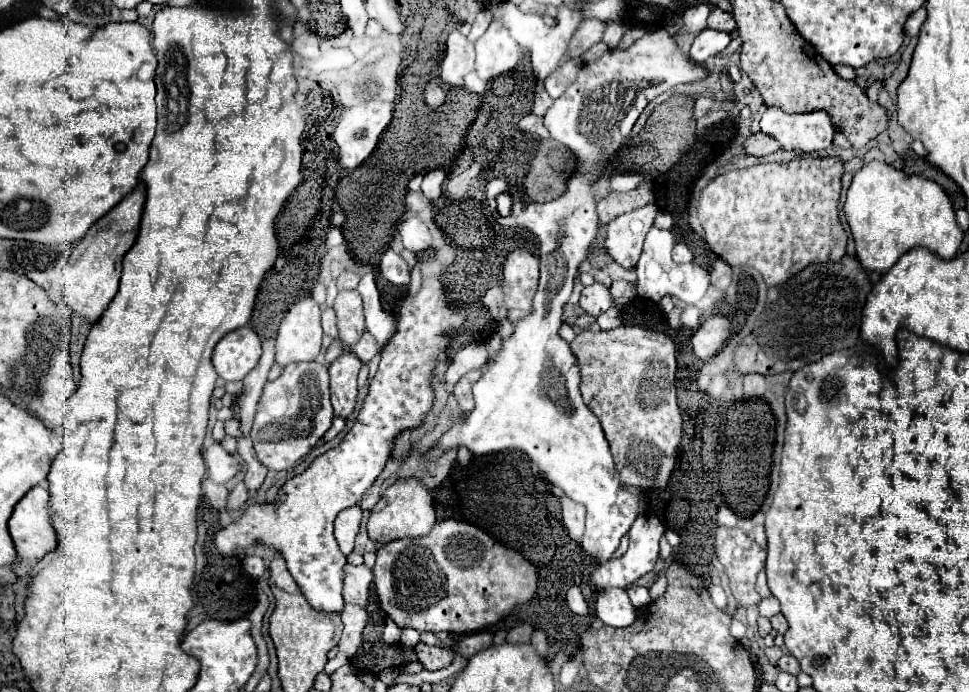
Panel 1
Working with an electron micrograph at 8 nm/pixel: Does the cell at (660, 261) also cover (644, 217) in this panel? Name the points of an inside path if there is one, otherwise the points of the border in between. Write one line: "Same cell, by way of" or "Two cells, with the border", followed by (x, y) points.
Two cells, with the border (634, 268), (636, 266), (636, 263), (638, 263), (640, 255), (642, 254), (643, 244), (646, 240), (648, 231), (653, 226)

